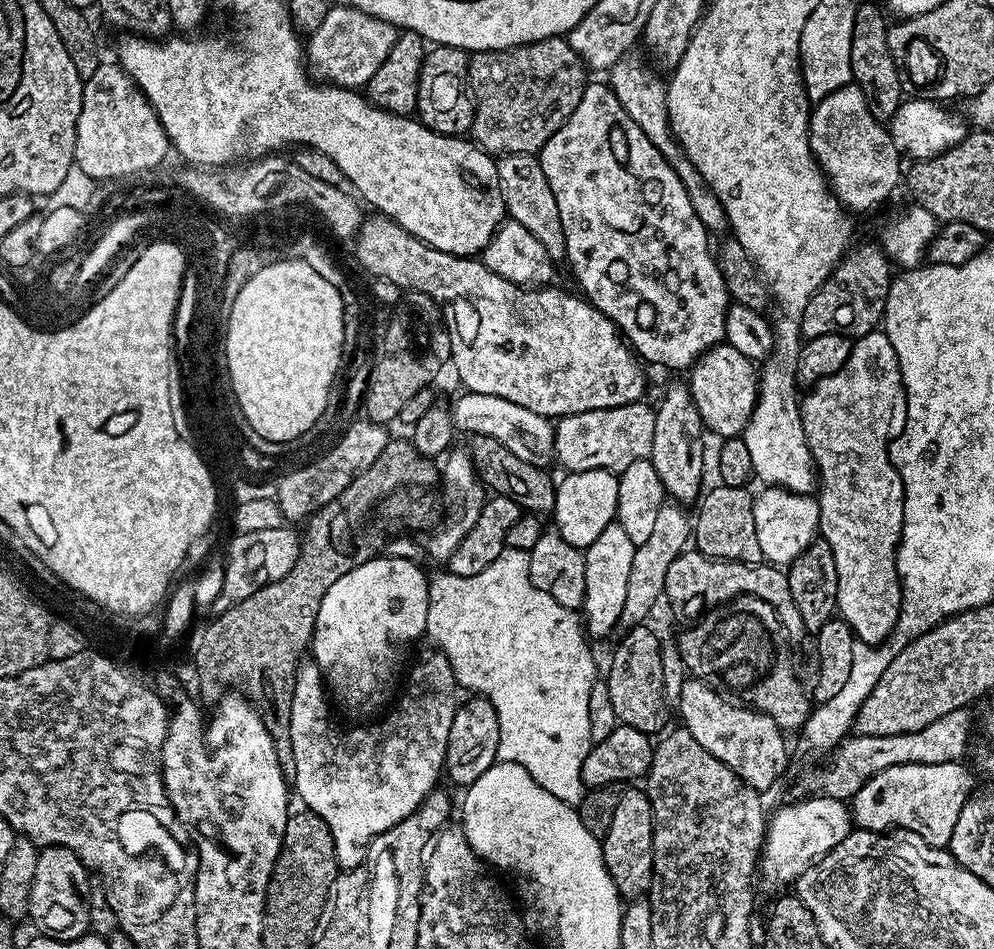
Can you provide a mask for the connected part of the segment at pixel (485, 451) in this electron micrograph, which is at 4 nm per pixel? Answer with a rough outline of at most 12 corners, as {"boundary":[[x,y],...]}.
{"boundary":[[473,435],[489,493],[525,513],[555,513],[557,481],[492,437]]}

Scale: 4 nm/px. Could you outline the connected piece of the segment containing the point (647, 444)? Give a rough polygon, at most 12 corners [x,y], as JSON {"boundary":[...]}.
{"boundary":[[644,402],[561,416],[551,451],[568,472],[619,474],[651,457]]}

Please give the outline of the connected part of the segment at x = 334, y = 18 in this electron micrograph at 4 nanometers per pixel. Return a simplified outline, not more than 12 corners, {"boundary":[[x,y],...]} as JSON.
{"boundary":[[329,7],[310,48],[325,81],[386,62],[389,25]]}

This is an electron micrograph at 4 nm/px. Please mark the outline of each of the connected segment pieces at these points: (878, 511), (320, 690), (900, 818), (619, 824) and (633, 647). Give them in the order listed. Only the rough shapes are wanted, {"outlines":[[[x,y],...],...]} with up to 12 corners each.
{"outlines":[[[855,337],[803,393],[819,535],[861,645],[896,629],[900,363]],[[418,661],[385,720],[332,721],[315,663],[296,672],[301,805],[341,869],[442,780],[458,685]],[[965,764],[896,765],[854,797],[889,820],[947,849],[975,789]],[[621,791],[602,838],[606,870],[625,901],[652,887],[647,791]],[[629,628],[606,683],[620,724],[649,734],[670,715],[661,637]]]}

